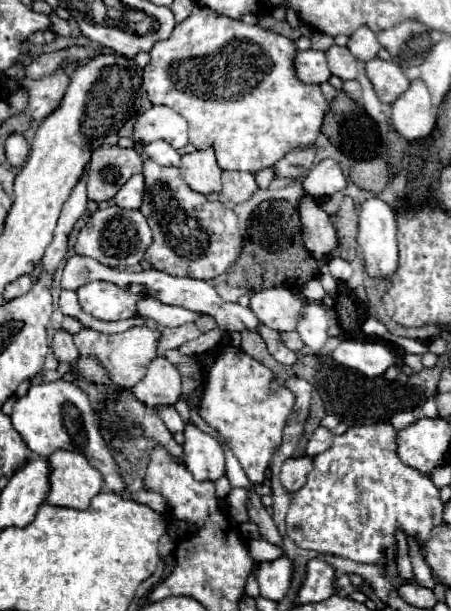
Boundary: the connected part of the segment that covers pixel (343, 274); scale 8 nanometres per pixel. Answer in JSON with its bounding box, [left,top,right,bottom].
[328,256,352,282]

